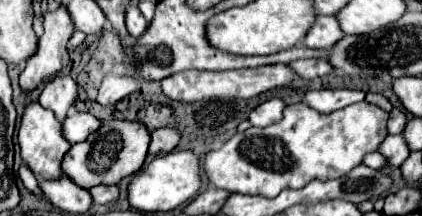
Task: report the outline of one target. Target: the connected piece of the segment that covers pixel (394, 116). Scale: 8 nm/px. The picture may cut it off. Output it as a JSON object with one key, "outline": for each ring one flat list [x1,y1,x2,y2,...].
{"outline":[[392,109,390,119,388,119,388,133,398,135,398,133,402,133,404,125,406,125,406,115,402,111,398,111,398,109]]}

